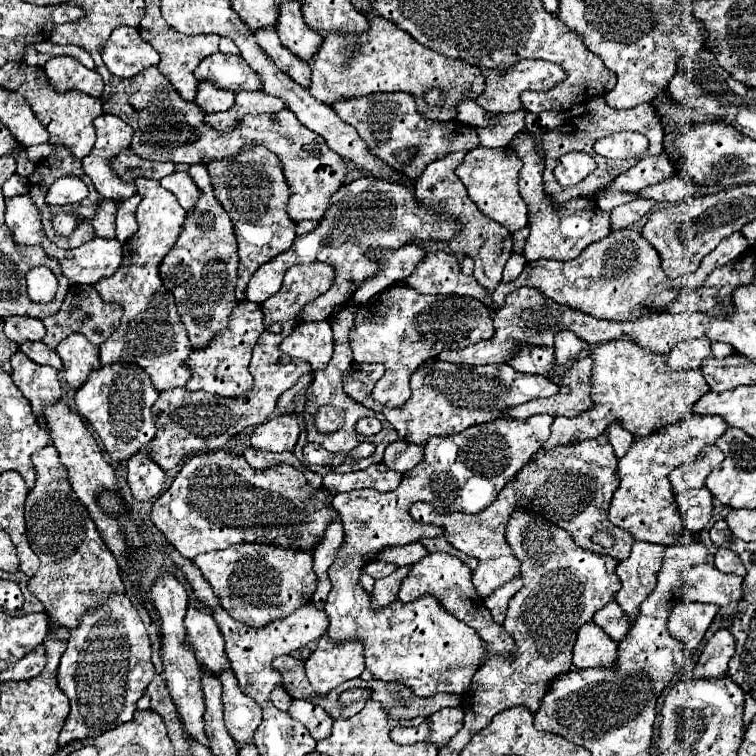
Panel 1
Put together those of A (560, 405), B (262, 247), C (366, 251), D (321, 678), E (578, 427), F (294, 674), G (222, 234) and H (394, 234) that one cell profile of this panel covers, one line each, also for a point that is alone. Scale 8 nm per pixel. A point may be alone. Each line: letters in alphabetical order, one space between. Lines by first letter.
A
B
C H
D
E
F
G

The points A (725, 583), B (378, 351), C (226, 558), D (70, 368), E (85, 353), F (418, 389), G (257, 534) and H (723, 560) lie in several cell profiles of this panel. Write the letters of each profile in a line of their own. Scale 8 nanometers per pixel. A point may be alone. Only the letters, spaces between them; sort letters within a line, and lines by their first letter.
A
B
C
D E
F
G
H

